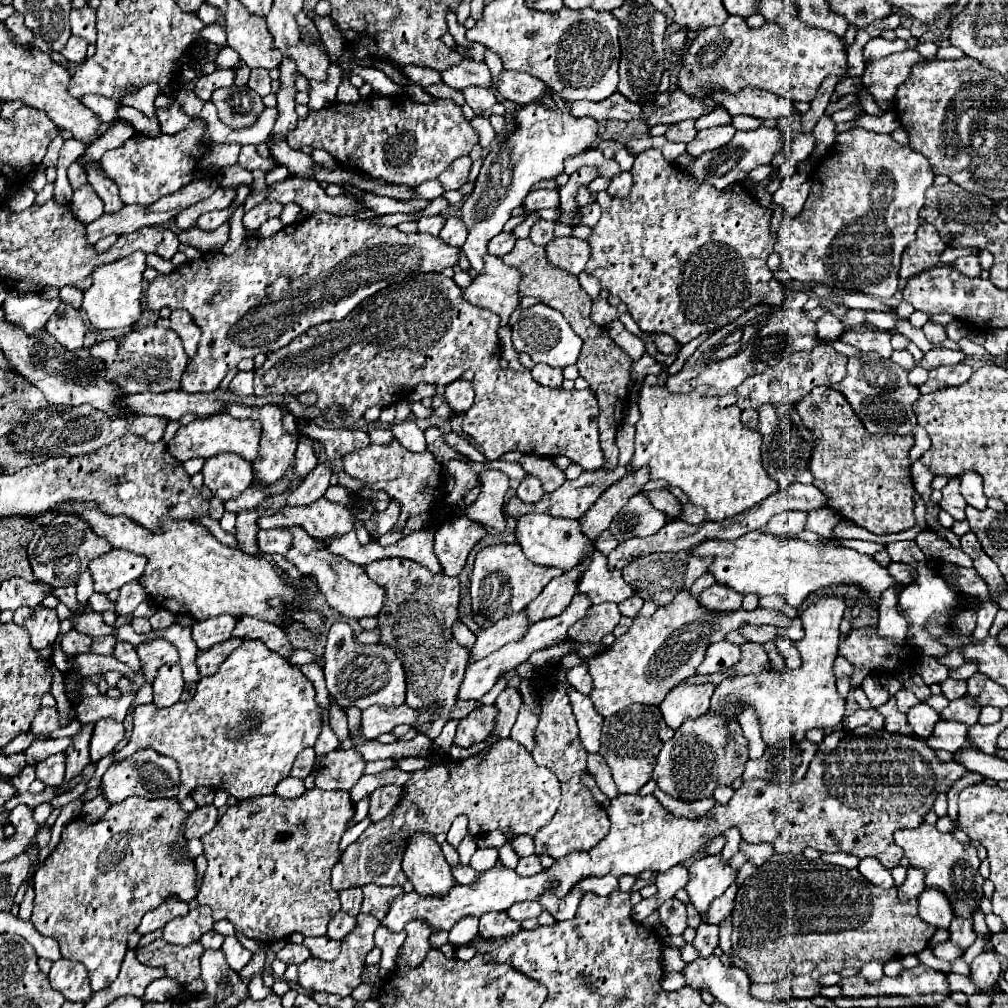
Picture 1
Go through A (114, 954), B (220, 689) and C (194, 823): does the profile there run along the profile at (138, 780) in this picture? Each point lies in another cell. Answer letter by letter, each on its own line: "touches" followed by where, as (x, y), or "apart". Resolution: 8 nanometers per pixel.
A: touches (144, 798)
B: touches (162, 754)
C: apart

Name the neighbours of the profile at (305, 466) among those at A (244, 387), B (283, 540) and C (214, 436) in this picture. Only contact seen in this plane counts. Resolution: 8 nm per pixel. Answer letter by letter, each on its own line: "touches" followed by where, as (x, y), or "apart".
A: apart
B: apart
C: apart

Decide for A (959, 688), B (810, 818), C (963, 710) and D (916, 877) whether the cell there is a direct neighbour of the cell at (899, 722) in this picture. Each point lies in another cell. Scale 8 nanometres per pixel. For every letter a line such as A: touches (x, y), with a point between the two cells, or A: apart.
A: apart
B: touches (898, 733)
C: apart
D: apart

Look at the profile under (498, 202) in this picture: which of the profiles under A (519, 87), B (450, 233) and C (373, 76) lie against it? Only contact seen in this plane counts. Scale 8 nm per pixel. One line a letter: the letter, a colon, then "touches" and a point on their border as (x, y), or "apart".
A: touches (542, 100)
B: touches (467, 230)
C: apart

